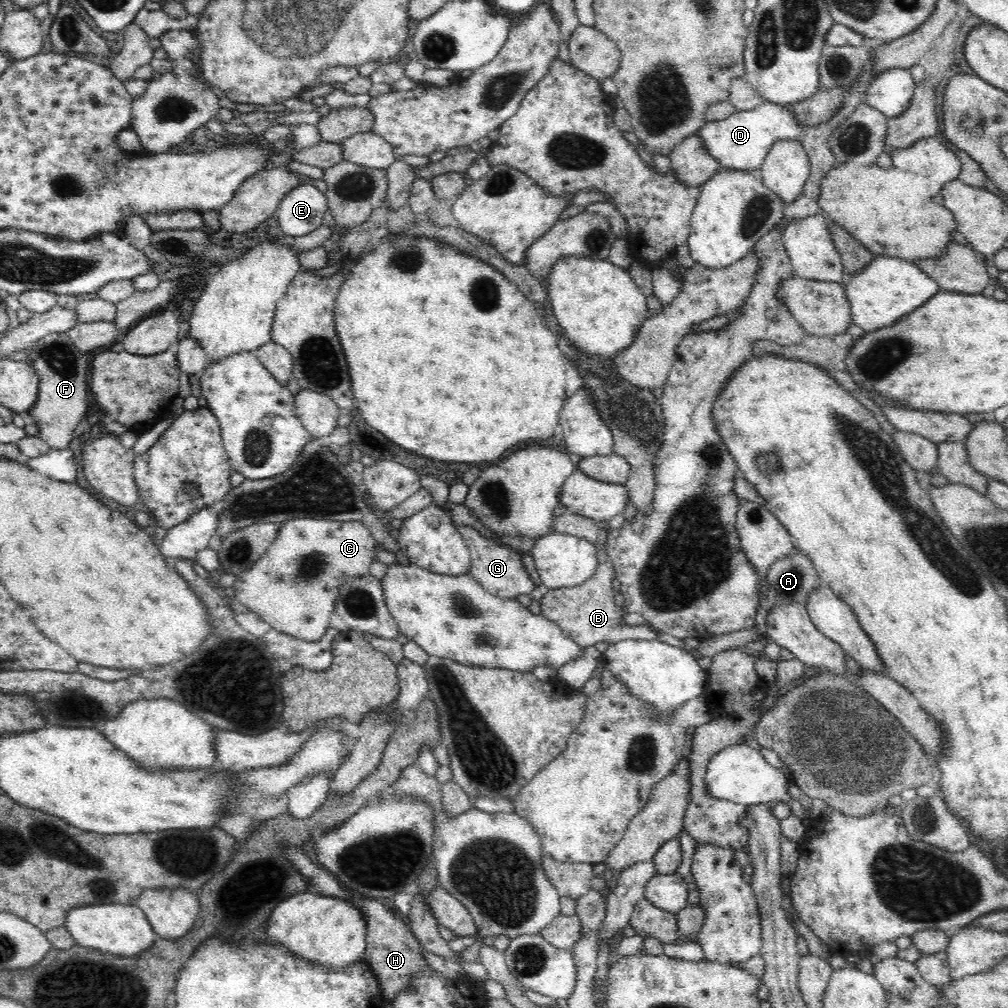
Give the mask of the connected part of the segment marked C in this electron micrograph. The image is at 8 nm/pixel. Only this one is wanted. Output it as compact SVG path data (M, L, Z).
M296 518L280 524L276 540L268 547L251 569L244 571L233 583L229 599L240 602L248 611L255 612L274 630L289 634L308 642L320 640L330 627L335 612L335 600L341 584L348 577L359 577L369 573L370 563L378 561L377 546L372 533L363 522L352 520L338 522L319 518Z

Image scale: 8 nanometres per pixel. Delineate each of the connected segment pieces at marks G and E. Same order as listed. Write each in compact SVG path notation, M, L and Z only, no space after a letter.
M456 524L456 530L463 536L471 554L469 575L487 591L500 598L516 599L521 594L530 594L536 587L522 562L522 554L531 554L534 539L516 535L498 535L490 532L484 536L476 528L466 524Z
M300 183L280 201L277 216L286 235L302 236L322 225L327 198L316 186Z

